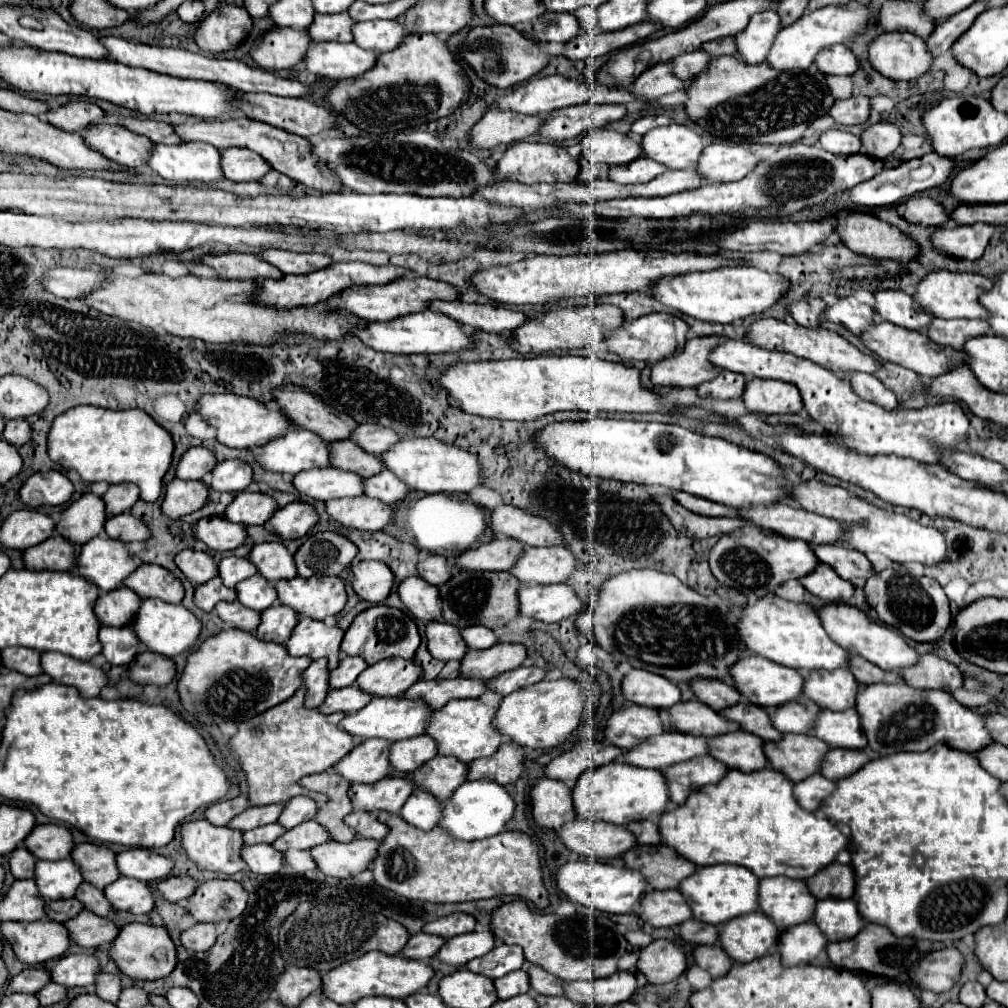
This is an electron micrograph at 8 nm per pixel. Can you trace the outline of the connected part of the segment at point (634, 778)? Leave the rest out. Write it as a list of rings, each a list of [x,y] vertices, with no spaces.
[[[612,761],[608,765],[602,767],[594,767],[586,773],[582,773],[578,777],[578,783],[572,787],[572,803],[574,803],[574,811],[580,819],[588,819],[588,821],[606,821],[606,823],[614,823],[614,825],[628,825],[632,821],[642,821],[652,813],[664,813],[666,805],[668,805],[668,787],[664,781],[662,771],[658,769],[640,769],[622,761]]]

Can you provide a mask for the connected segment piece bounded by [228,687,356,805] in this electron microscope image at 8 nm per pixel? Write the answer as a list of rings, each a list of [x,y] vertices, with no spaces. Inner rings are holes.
[[[300,687],[284,703],[256,715],[250,721],[242,721],[238,725],[238,733],[228,741],[228,747],[236,755],[240,769],[246,775],[248,799],[252,805],[286,803],[296,795],[306,795],[316,803],[324,803],[324,795],[302,789],[298,779],[304,775],[328,771],[356,745],[354,737],[338,727],[338,721],[344,717],[344,713],[324,715],[318,709],[306,709],[304,697],[306,689]]]

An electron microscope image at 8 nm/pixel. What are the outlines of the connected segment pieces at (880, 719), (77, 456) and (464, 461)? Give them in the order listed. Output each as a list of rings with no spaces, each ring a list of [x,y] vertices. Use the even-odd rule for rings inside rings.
[[[874,683],[870,687],[860,687],[856,711],[860,715],[868,747],[876,755],[888,755],[892,751],[928,751],[936,743],[946,743],[952,749],[976,753],[980,747],[986,747],[992,741],[982,723],[982,715],[960,705],[948,691],[940,689],[914,689],[904,683]]]
[[[72,407],[66,413],[58,415],[48,431],[48,457],[62,465],[66,471],[76,471],[82,481],[96,483],[106,481],[110,485],[118,483],[134,483],[140,487],[142,501],[156,501],[162,491],[162,477],[166,475],[170,461],[172,461],[172,435],[162,429],[150,415],[140,409],[126,409],[126,411],[110,411],[100,407]]]
[[[414,437],[402,439],[380,455],[384,467],[388,467],[398,479],[402,479],[410,489],[424,493],[468,493],[470,489],[482,485],[482,475],[476,455],[462,451],[458,447],[446,445],[438,439]]]

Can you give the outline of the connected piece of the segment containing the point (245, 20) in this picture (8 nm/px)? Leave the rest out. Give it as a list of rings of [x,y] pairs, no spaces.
[[[224,5],[214,9],[194,31],[196,45],[206,53],[234,49],[252,31],[252,17],[244,7]]]

